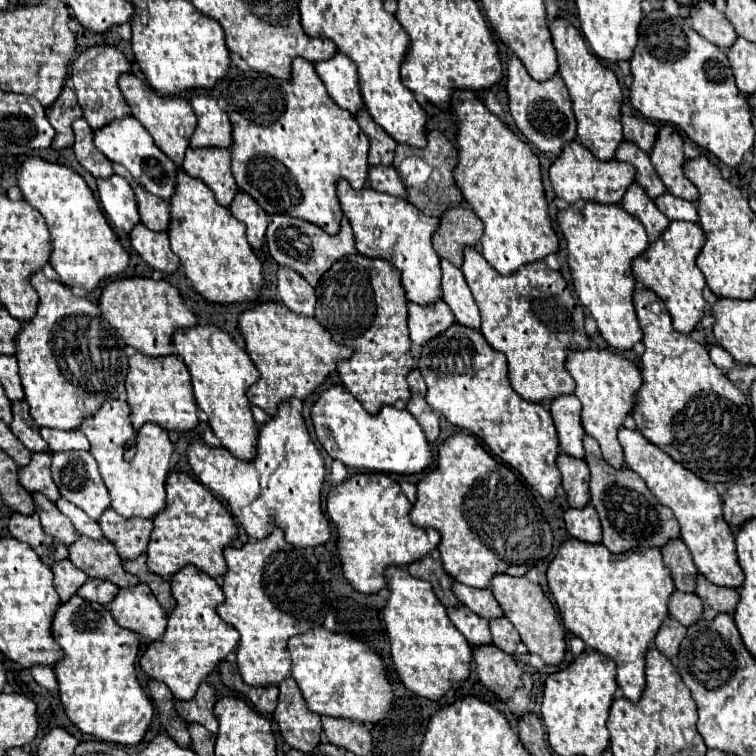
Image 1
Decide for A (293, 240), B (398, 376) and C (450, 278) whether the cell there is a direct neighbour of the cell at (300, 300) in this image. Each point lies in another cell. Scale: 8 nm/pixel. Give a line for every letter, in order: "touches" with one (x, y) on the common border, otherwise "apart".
A: touches (299, 275)
B: touches (316, 302)
C: apart

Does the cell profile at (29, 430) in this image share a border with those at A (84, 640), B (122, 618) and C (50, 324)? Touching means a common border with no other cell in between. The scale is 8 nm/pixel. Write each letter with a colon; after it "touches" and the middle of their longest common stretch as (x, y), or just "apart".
A: apart
B: apart
C: touches (30, 415)

